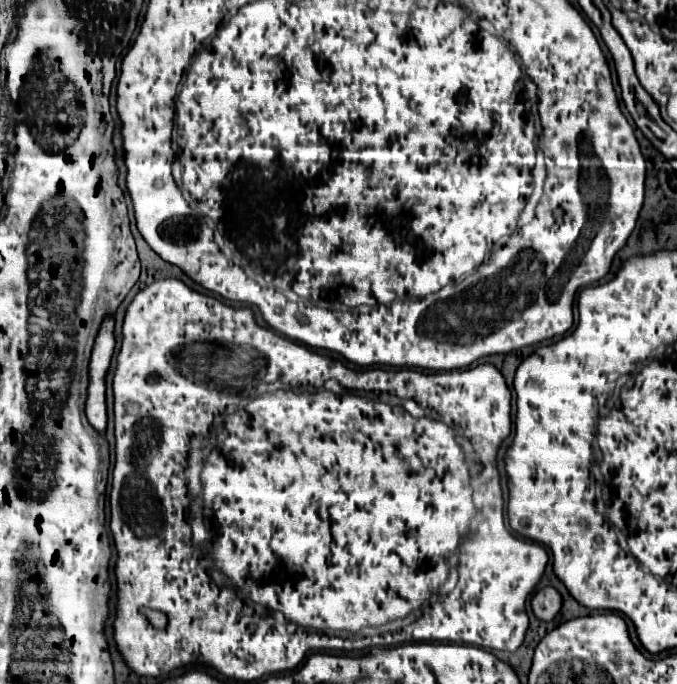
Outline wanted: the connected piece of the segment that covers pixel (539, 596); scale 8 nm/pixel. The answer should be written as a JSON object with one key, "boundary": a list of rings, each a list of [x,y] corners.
{"boundary":[[[546,586],[546,588],[538,590],[538,592],[532,596],[530,606],[532,606],[532,612],[534,612],[534,616],[536,616],[538,620],[550,622],[550,620],[558,614],[558,610],[560,610],[560,606],[562,606],[562,598],[560,598],[560,594],[558,594],[552,586]]]}

